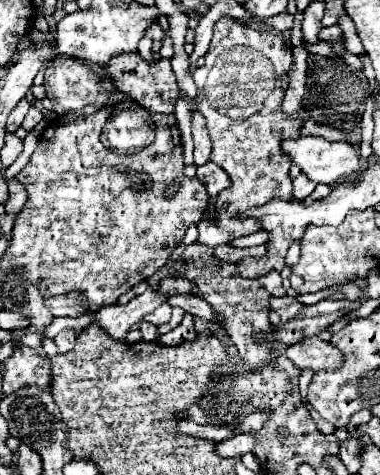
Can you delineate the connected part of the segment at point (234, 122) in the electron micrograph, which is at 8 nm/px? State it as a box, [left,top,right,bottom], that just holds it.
[194,17,302,247]

